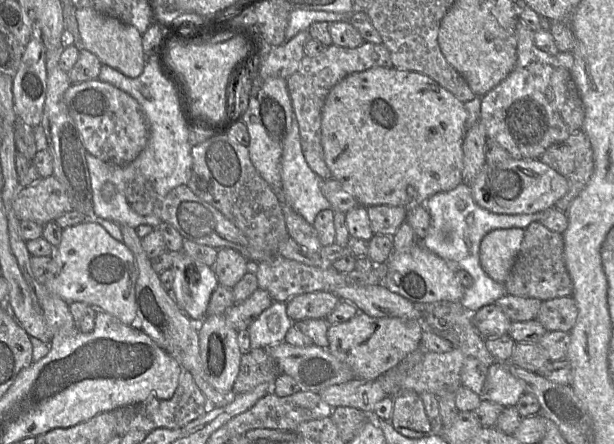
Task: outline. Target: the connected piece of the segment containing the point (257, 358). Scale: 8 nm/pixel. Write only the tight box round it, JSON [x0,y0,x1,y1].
[231,349,279,395]

